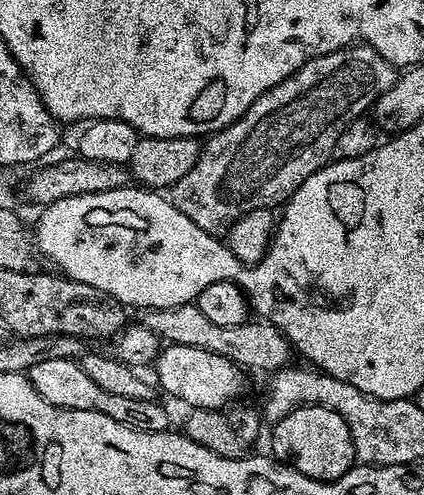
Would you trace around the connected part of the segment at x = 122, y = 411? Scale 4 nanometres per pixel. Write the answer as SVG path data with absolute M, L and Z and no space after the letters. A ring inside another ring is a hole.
M53 358L45 362L37 362L29 373L31 384L39 394L49 401L54 408L72 408L73 410L93 410L105 414L109 418L117 418L125 426L140 428L146 432L168 431L167 412L155 400L141 398L124 398L117 394L109 394L85 374L85 370L75 360Z

